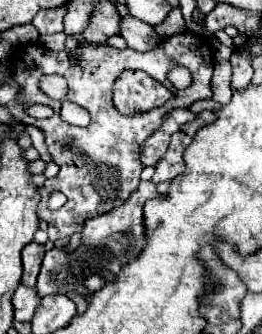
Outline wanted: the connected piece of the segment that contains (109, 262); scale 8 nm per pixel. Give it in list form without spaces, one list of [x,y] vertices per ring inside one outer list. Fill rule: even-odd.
[[[140,181],[138,189],[128,197],[126,203],[122,203],[120,207],[102,213],[98,217],[92,217],[88,221],[84,221],[84,229],[82,229],[82,243],[74,249],[74,251],[66,251],[66,249],[50,249],[44,255],[42,261],[42,271],[38,275],[38,295],[46,297],[46,295],[68,295],[70,291],[76,289],[76,283],[82,285],[86,277],[94,275],[96,271],[110,271],[110,273],[118,273],[122,269],[122,265],[126,265],[128,261],[132,261],[134,257],[138,257],[140,249],[146,243],[146,231],[142,225],[142,205],[148,199],[156,199],[160,197],[160,193],[156,191],[156,185],[152,181]]]

